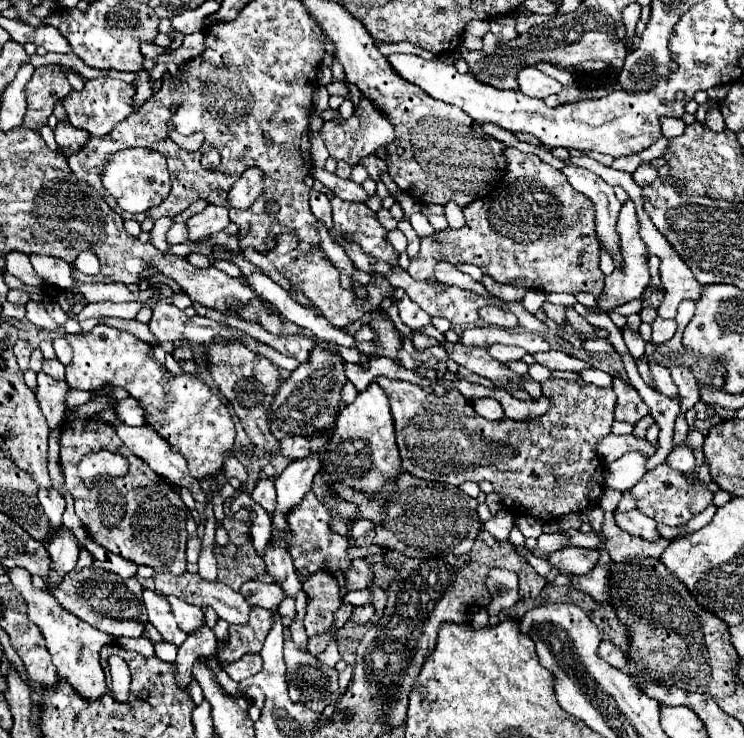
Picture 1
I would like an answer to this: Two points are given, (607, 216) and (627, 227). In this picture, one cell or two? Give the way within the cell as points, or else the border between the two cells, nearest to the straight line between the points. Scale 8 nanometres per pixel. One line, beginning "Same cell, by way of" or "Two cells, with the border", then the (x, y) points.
Two cells, with the border (614, 269), (624, 268), (621, 247), (619, 244), (620, 236), (617, 232), (618, 217), (621, 208), (623, 207), (623, 204)

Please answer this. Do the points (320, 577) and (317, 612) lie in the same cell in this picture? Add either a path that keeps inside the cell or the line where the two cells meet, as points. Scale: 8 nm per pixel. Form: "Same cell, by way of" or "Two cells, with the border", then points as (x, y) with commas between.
Same cell, by way of (318, 593)

